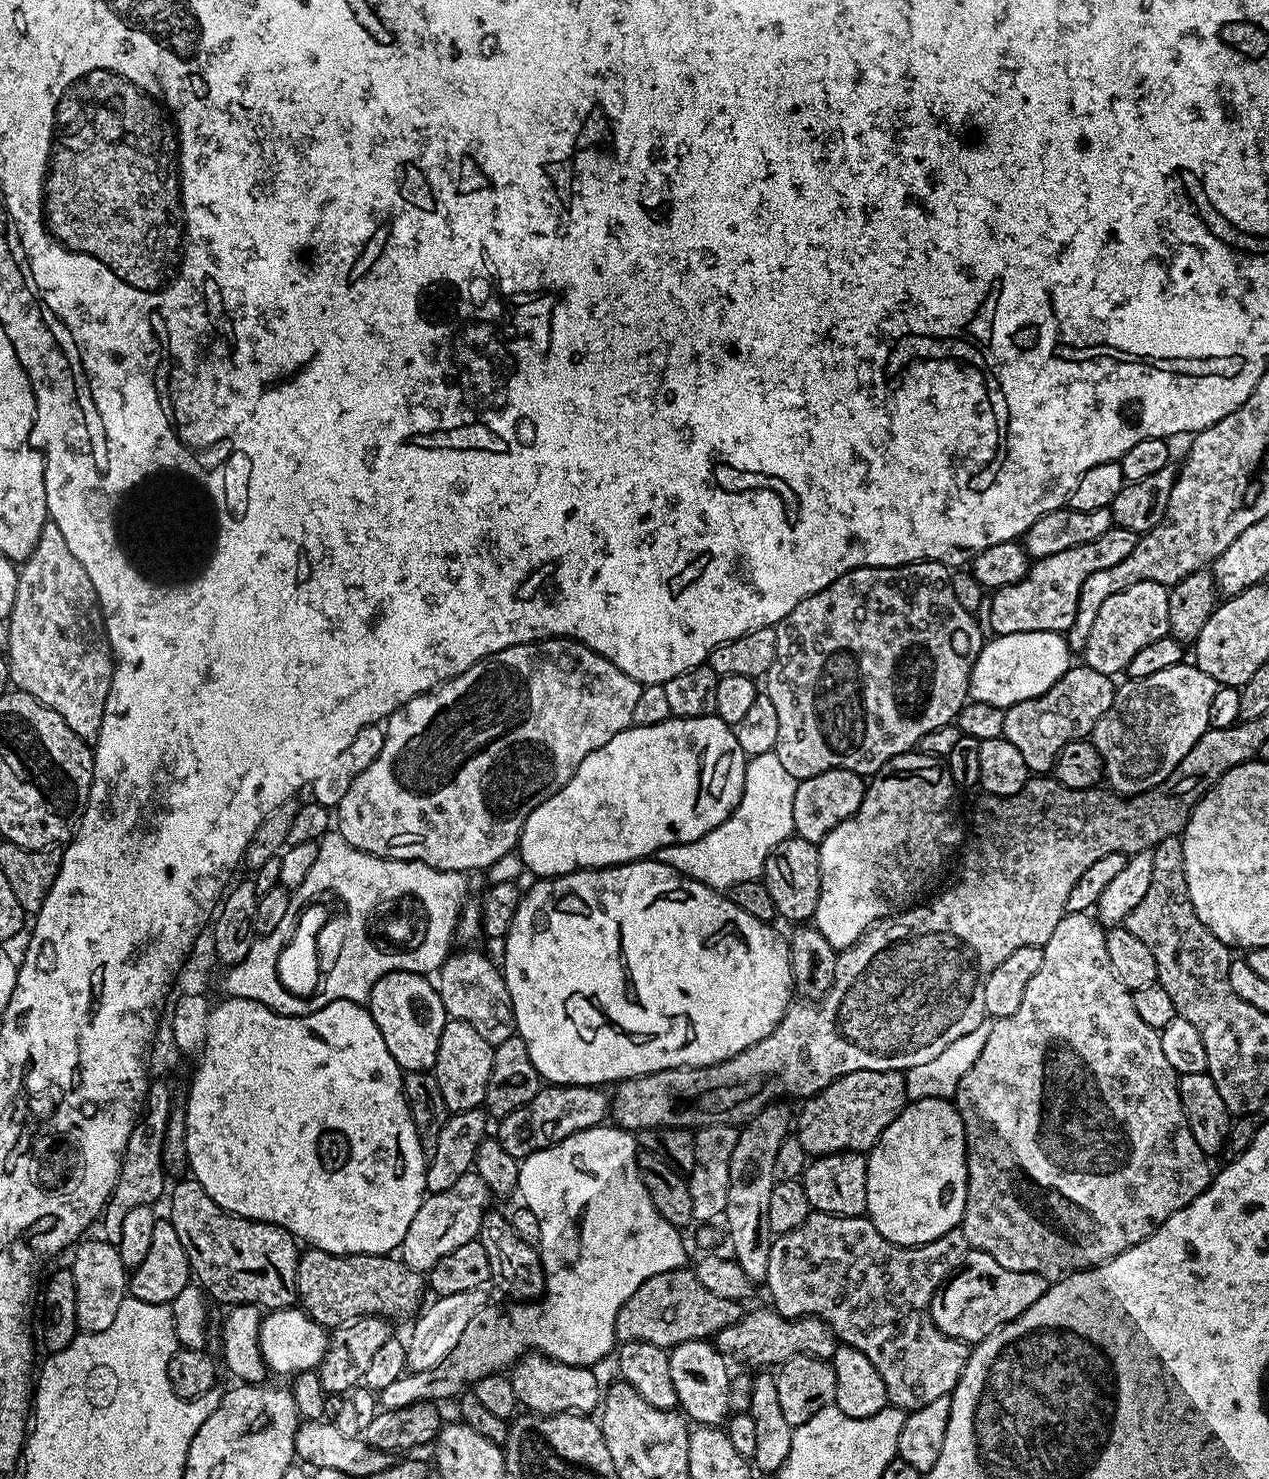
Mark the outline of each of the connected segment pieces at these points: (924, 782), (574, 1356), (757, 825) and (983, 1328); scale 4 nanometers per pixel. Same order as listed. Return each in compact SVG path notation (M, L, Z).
M919 750L886 761L867 781L862 806L858 806L856 815L834 826L834 830L830 830L818 845L820 893L814 926L832 948L843 950L852 947L873 924L913 907L923 897L920 895L939 878L948 855L962 840L962 832L960 836L956 829L956 816L952 813L956 808L956 795L958 789L954 778L950 778L947 763L941 757L928 756Z
M619 1126L608 1127L575 1132L519 1161L518 1193L524 1199L521 1200L523 1207L529 1208L534 1218L538 1218L538 1251L544 1267L542 1299L539 1302L509 1303L504 1313L493 1306L480 1308L474 1318L466 1322L466 1330L462 1330L462 1338L458 1338L458 1346L454 1346L447 1361L437 1368L399 1376L391 1386L379 1392L381 1409L459 1397L466 1386L475 1384L491 1372L503 1373L511 1369L525 1354L549 1356L570 1366L592 1368L599 1360L607 1356L609 1359L617 1347L616 1319L618 1310L626 1306L626 1298L630 1298L646 1278L685 1267L681 1229L666 1222L666 1218L654 1210L654 1202L650 1202L650 1194L646 1194L646 1186L642 1186L635 1135Z
M775 751L751 757L744 765L742 798L736 809L730 814L730 818L726 818L726 822L722 822L722 826L710 830L705 836L694 842L671 844L660 848L654 854L655 859L678 870L683 876L688 876L691 880L697 880L705 884L706 887L717 890L733 888L738 882L761 879L770 850L774 850L774 846L778 846L778 842L782 842L787 836L794 833L794 790L797 783L794 774L789 774L784 769L780 759L776 757Z
M970 1250L963 1264L944 1281L932 1299L932 1321L955 1340L979 1342L1020 1315L1050 1287L1050 1281L1033 1272L1006 1270L990 1254Z

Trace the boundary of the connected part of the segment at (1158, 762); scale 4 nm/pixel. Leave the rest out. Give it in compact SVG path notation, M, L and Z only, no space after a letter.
M1192 662L1158 670L1150 678L1125 679L1123 683L1116 689L1110 710L1098 718L1090 739L1100 755L1107 787L1122 796L1136 796L1164 781L1190 754L1194 742L1208 731L1210 702L1214 702L1218 685Z

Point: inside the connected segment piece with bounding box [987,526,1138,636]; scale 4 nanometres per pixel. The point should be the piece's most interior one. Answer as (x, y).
(1046, 600)

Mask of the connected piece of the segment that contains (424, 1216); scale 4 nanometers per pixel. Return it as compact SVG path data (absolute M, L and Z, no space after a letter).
M474 1170L462 1174L462 1178L458 1178L450 1190L425 1195L422 1206L418 1206L418 1214L414 1214L414 1222L410 1222L410 1230L406 1230L406 1238L400 1243L399 1259L403 1260L407 1268L427 1274L438 1258L446 1258L450 1250L477 1239L482 1218L490 1208L488 1196L488 1183Z

